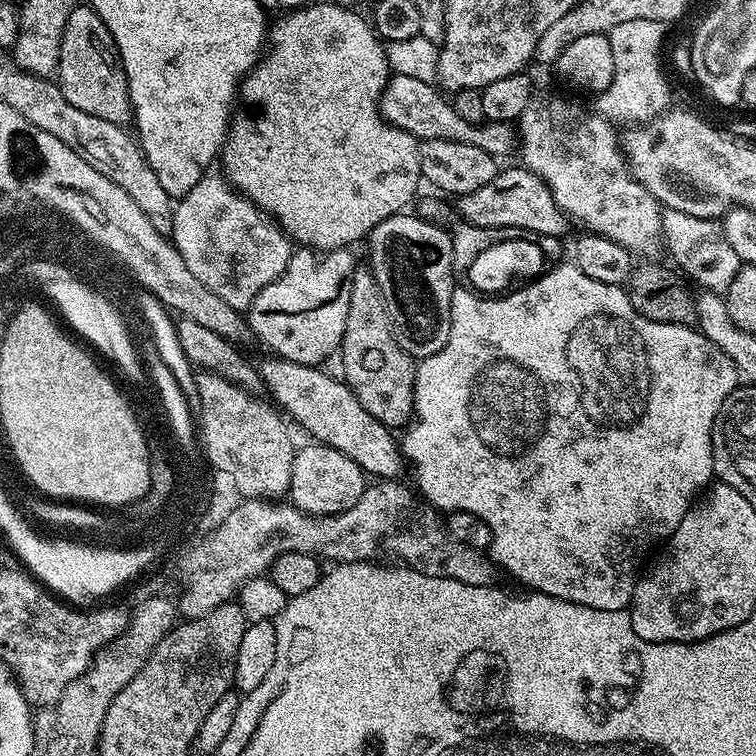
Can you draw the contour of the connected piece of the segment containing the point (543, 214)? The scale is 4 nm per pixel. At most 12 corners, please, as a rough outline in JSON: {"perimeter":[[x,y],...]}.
{"perimeter":[[530,169],[459,197],[463,223],[563,237],[570,218]]}

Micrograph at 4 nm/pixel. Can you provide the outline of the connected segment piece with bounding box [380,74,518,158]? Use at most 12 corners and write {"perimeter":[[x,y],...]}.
{"perimeter":[[392,74],[385,120],[417,140],[461,140],[503,158],[517,151],[511,123],[466,124],[435,83]]}

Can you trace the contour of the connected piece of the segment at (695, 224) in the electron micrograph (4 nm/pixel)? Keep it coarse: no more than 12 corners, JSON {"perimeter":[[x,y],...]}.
{"perimeter":[[664,208],[662,240],[689,281],[727,292],[742,262],[723,223]]}

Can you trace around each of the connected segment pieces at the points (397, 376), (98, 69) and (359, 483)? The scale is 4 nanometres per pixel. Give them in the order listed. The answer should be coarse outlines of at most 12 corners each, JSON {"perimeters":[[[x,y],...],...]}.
{"perimeters":[[[371,267],[352,275],[344,383],[378,422],[411,421],[417,361]],[[91,6],[66,18],[58,83],[70,106],[133,123],[128,79]],[[325,444],[296,448],[291,503],[333,516],[362,498],[366,473]]]}

